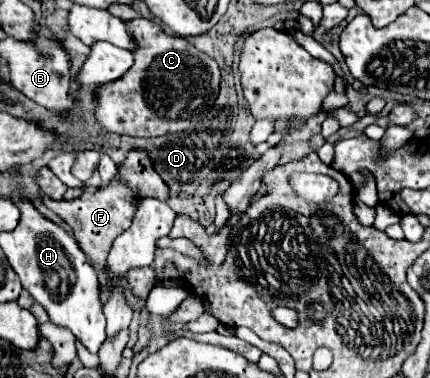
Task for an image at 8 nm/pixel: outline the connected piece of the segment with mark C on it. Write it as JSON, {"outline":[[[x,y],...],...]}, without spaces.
{"outline":[[[133,19],[127,29],[137,43],[135,65],[121,79],[99,87],[95,115],[101,127],[131,137],[159,137],[195,127],[219,93],[217,61],[195,49],[187,39],[167,35],[149,19]]]}

